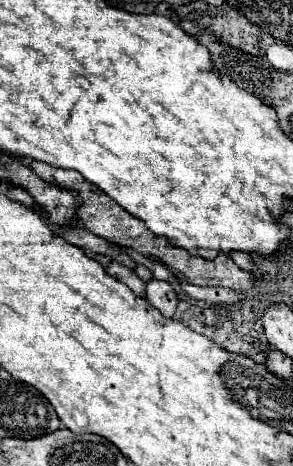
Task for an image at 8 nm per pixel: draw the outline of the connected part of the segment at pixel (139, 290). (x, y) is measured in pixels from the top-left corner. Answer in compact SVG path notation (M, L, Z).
M110 262L110 266L106 268L106 272L108 272L112 278L124 282L134 294L138 294L138 296L144 294L144 296L146 296L146 282L142 282L142 280L136 276L134 270L130 270L130 268L126 268L126 266L118 264L118 262Z

